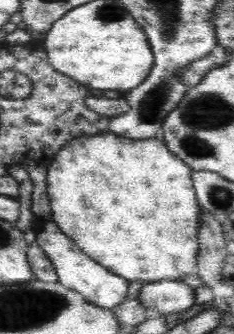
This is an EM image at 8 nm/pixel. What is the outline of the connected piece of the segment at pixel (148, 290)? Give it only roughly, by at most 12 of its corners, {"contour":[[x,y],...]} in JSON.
{"contour":[[182,280],[144,283],[139,303],[151,313],[178,313],[195,303]]}

